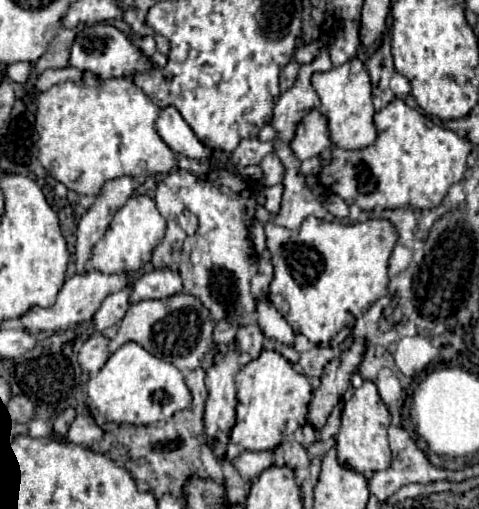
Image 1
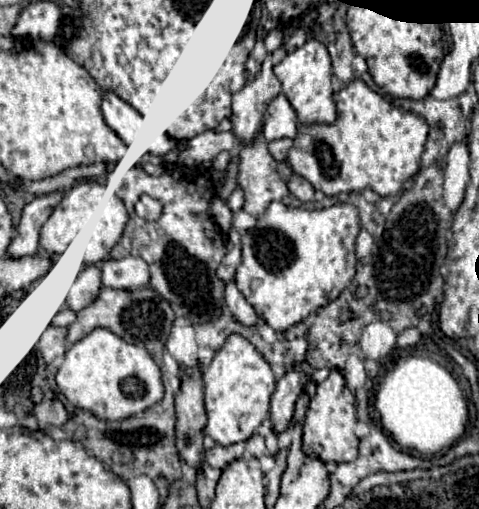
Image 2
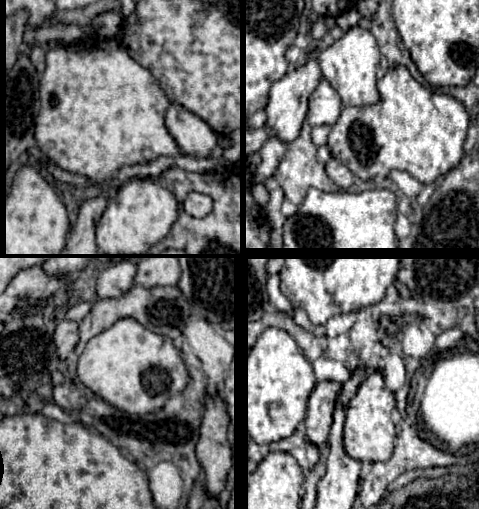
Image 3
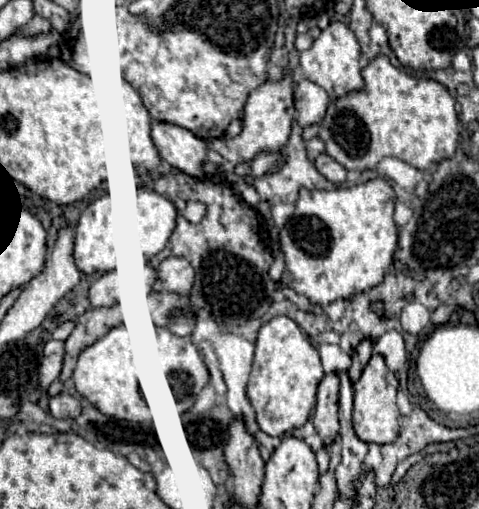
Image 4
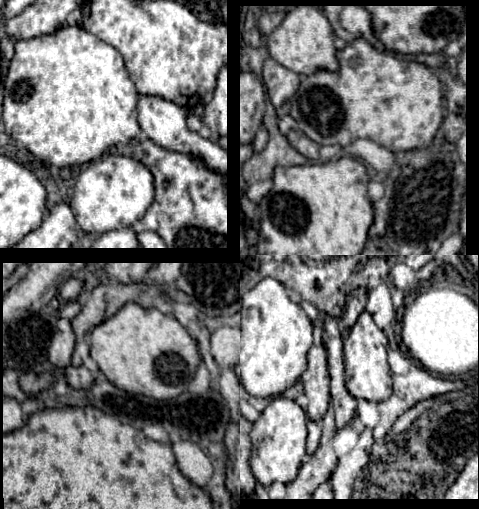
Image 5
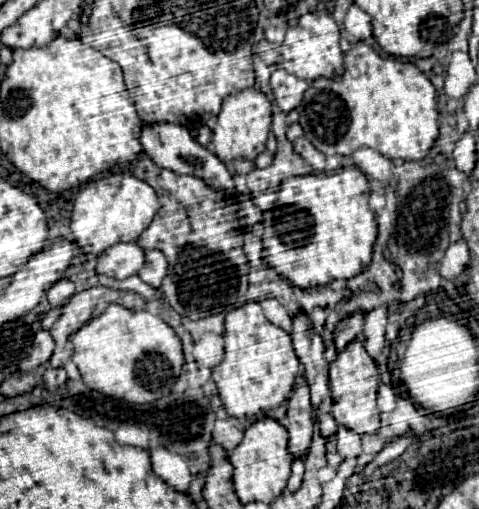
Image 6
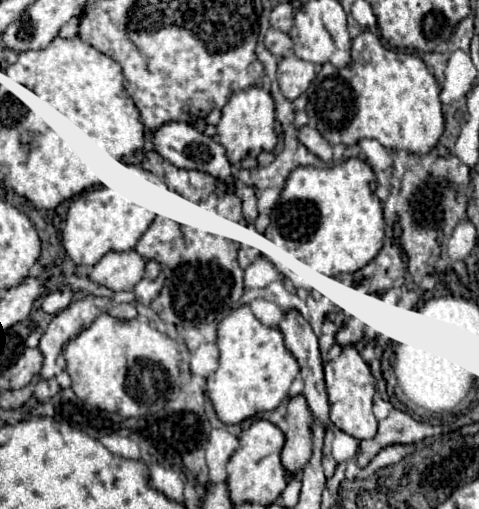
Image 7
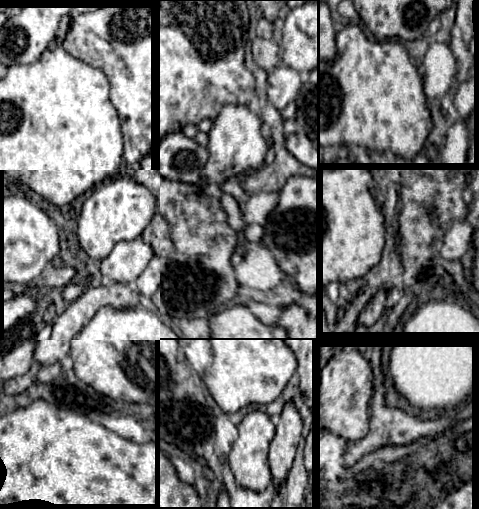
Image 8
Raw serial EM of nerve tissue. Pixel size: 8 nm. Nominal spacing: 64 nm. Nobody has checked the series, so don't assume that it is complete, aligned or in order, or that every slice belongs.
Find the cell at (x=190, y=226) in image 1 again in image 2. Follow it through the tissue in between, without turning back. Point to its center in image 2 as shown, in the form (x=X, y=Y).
(x=149, y=209)

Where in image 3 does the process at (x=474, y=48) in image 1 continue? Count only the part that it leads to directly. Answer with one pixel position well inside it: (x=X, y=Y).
(x=437, y=11)

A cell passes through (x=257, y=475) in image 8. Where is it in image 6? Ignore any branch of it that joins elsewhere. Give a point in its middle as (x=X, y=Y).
(x=262, y=465)

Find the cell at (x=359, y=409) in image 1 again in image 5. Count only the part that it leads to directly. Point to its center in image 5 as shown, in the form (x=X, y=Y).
(x=368, y=375)

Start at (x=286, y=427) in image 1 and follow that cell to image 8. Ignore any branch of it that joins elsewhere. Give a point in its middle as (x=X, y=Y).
(x=253, y=368)

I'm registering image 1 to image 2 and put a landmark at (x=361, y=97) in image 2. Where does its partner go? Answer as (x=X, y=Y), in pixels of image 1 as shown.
(x=402, y=114)

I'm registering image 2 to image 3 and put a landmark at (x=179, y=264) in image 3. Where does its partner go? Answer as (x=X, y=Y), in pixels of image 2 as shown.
(x=149, y=268)

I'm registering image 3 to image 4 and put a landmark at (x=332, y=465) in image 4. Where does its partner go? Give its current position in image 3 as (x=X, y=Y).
(x=319, y=478)

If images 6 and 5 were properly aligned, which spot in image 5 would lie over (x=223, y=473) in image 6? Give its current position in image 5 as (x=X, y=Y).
(x=240, y=448)

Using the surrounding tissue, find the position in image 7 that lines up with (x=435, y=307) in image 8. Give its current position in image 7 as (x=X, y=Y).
(x=442, y=306)

